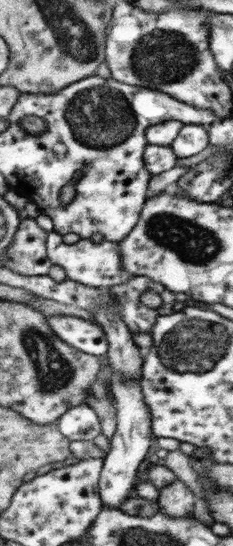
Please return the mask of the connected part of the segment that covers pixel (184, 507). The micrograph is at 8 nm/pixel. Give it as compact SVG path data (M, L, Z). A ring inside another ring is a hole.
M175 479L160 490L157 503L160 512L173 518L183 518L193 514L194 492L182 481Z

